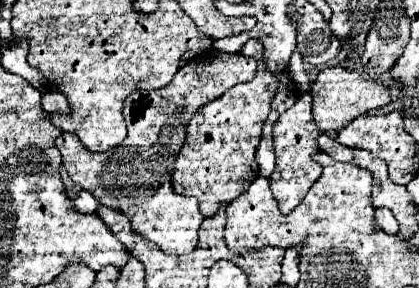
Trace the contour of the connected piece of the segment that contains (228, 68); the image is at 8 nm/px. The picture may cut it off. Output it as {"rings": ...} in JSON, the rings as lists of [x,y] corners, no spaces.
{"rings":[[[210,49],[196,55],[162,89],[134,93],[128,97],[128,137],[116,149],[106,153],[90,153],[84,145],[80,145],[76,135],[62,133],[56,139],[56,147],[62,153],[62,165],[68,177],[82,189],[90,191],[102,205],[128,213],[136,233],[152,239],[164,253],[192,253],[198,243],[198,229],[204,215],[198,209],[198,201],[180,199],[172,189],[172,169],[186,137],[186,125],[202,105],[218,99],[238,83],[252,81],[254,75],[256,59],[244,57],[242,53],[230,55]]]}

